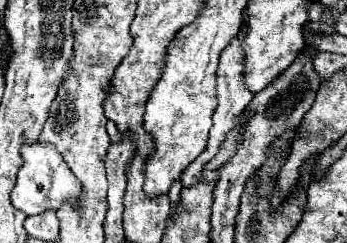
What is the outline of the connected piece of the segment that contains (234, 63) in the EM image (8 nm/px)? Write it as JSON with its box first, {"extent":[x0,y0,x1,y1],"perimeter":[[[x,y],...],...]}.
{"extent":[182,35,254,187],"perimeter":[[[242,35],[235,37],[230,45],[226,47],[226,51],[222,53],[222,57],[220,57],[220,65],[218,65],[218,107],[216,107],[216,111],[214,111],[214,125],[212,125],[212,129],[210,129],[206,149],[202,151],[202,155],[198,155],[196,161],[190,163],[188,171],[182,173],[182,185],[184,185],[184,187],[190,187],[190,185],[194,185],[194,183],[200,181],[204,165],[218,153],[220,143],[224,141],[226,133],[234,127],[234,119],[246,109],[246,105],[248,105],[248,103],[252,101],[252,97],[254,97],[254,93],[244,85],[244,61],[246,61],[246,55],[244,55],[244,51],[241,48],[241,39]]]}

